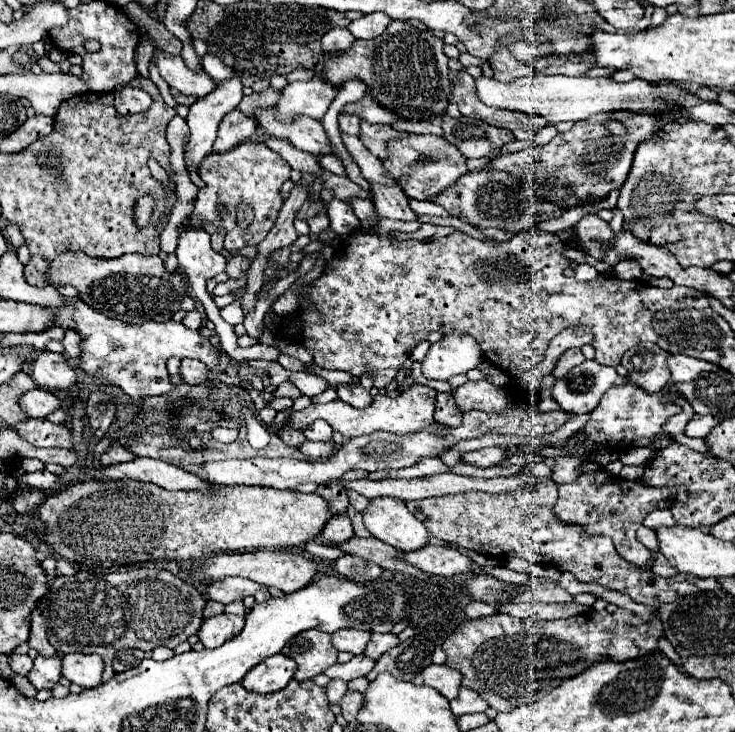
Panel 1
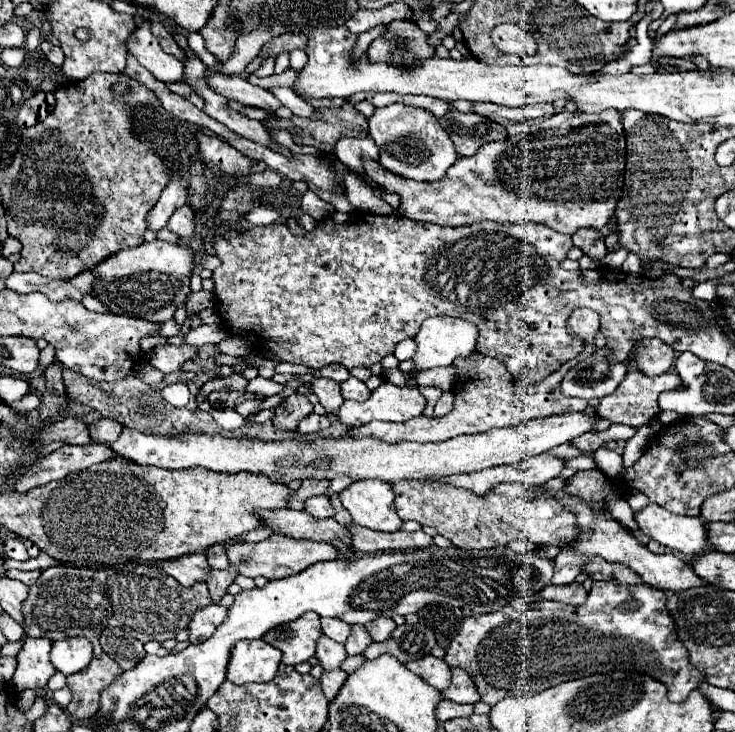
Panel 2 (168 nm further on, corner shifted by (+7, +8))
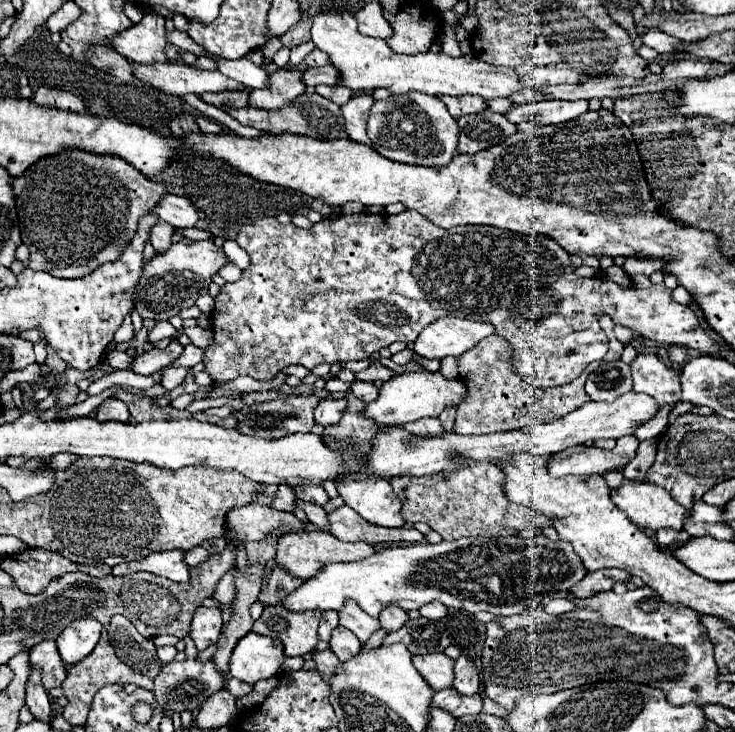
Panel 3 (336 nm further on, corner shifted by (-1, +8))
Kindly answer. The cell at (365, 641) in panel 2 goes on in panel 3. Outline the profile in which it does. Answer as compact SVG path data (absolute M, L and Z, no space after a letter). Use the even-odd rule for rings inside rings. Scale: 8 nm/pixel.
M348 599L344 603L344 607L338 611L340 615L340 625L354 631L354 635L360 639L360 643L366 643L368 637L380 629L380 621L376 617L370 617L368 613L364 613L352 599Z

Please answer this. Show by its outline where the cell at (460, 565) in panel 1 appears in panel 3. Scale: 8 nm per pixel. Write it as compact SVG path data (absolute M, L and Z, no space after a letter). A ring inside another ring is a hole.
M342 505L328 513L328 525L326 531L336 535L342 541L366 541L370 545L378 543L420 543L424 535L416 529L388 529L380 525L372 525L366 519L362 519L356 511L352 511L348 505Z

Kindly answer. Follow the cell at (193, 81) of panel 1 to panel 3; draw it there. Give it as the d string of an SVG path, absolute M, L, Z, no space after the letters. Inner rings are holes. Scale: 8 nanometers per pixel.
M150 13L144 15L140 23L116 33L110 39L110 45L128 61L166 61L164 35L164 17Z

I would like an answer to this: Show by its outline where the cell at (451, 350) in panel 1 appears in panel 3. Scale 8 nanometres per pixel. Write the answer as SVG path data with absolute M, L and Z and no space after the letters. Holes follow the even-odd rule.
M444 317L428 325L414 343L414 353L428 359L444 359L448 355L460 357L470 351L478 341L496 333L492 323Z

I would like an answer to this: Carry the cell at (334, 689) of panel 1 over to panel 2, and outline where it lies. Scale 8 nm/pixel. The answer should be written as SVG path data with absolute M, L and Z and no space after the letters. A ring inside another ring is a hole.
M322 635L318 641L316 657L320 659L320 665L324 671L334 671L334 669L340 669L342 661L346 659L346 651L344 651L344 645Z

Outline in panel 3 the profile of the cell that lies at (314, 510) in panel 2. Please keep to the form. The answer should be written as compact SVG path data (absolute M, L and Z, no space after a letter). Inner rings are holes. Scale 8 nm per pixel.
M296 485L294 491L296 491L296 497L302 501L312 501L316 505L326 505L328 501L328 495L320 485Z

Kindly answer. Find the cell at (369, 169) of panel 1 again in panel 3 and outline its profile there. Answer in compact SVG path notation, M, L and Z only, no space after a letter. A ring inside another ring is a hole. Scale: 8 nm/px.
M204 53L208 59L212 59L216 63L216 69L230 77L230 79L236 79L240 81L242 85L246 87L252 87L252 89L260 89L260 87L266 87L268 85L268 73L254 65L250 59L238 59L238 61L230 61L230 59L222 59L222 57L214 57L210 53Z

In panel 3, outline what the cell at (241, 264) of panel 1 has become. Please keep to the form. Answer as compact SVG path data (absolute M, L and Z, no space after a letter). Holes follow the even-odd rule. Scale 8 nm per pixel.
M402 211L398 215L370 215L370 213L356 213L356 215L334 215L334 217L326 217L320 223L312 225L308 231L306 229L298 229L292 223L278 223L276 217L260 217L248 225L242 225L238 235L236 235L236 243L250 255L252 265L250 269L246 269L242 273L242 279L236 283L226 283L218 297L216 297L216 305L212 309L212 343L204 349L204 371L210 375L212 383L228 383L232 379L236 379L238 375L248 375L256 381L270 381L276 377L278 371L290 367L290 365L304 365L308 369L320 365L320 363L334 363L334 361L354 361L354 359L366 359L372 357L372 353L380 351L382 347L388 347L394 341L404 341L404 343L412 343L416 341L416 335L420 335L420 331L434 323L440 317L446 315L454 315L454 317L464 317L464 319L474 319L474 321L488 321L496 327L496 333L502 335L506 341L510 341L512 351L514 351L514 367L520 373L520 377L524 377L528 383L536 385L536 387L558 387L564 383L570 383L572 379L576 379L592 361L598 361L606 355L606 333L600 329L598 325L598 316L601 314L610 315L614 323L618 325L626 325L632 331L638 331L644 339L650 341L658 341L664 343L666 347L670 345L684 345L684 347L692 347L698 349L702 353L708 355L716 355L718 353L718 345L710 339L708 333L704 333L704 329L700 327L694 311L688 305L680 305L674 303L670 299L670 289L662 283L662 285L652 285L650 289L622 289L620 285L600 279L600 277L592 277L592 279L582 279L574 273L574 267L570 265L570 255L564 253L564 249L560 249L560 245L552 243L548 237L524 237L522 233L508 233L504 229L496 229L496 227L486 227L486 225L464 225L464 227L454 227L454 229L440 229L434 223L428 223L420 213L416 211Z

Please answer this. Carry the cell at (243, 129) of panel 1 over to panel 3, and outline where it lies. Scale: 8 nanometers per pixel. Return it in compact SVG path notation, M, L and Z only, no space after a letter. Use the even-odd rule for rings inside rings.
M276 69L270 73L270 89L254 89L250 105L260 109L280 109L304 93L306 85L300 69Z

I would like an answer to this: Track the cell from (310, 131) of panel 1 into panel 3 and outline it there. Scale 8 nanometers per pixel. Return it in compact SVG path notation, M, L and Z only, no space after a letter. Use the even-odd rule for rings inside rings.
M132 63L132 75L166 95L202 95L206 91L216 93L242 89L238 81L224 77L218 71L200 71L192 65L178 63Z

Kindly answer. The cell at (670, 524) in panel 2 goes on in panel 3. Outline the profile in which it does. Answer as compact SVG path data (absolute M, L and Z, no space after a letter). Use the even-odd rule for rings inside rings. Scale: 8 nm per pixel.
M624 479L624 483L618 489L610 491L610 497L612 497L614 505L620 507L628 515L628 519L642 529L658 531L658 529L664 529L664 527L672 527L672 529L684 527L686 509L680 503L676 503L666 489L660 489L660 485L650 485L650 481Z

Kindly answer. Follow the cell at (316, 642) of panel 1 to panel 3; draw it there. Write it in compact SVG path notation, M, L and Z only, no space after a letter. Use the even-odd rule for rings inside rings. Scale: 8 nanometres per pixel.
M266 605L260 619L254 621L252 631L280 639L284 653L296 657L312 653L316 649L318 619L320 611L292 613L282 605Z

